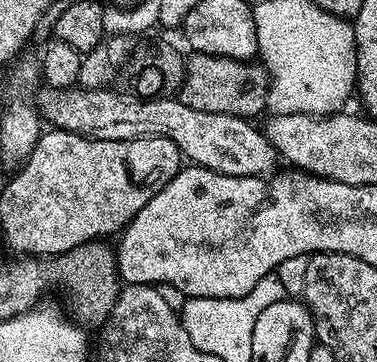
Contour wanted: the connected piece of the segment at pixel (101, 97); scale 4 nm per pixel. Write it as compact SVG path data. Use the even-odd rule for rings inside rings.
M41 87L38 92L38 111L53 129L73 132L79 136L89 136L91 140L137 140L143 136L165 136L178 146L193 165L209 168L231 176L267 176L278 168L276 147L268 141L267 135L255 128L251 119L231 116L229 112L207 112L194 110L186 106L179 98L141 98L135 94L127 96L124 92L112 92L107 88L71 88Z

